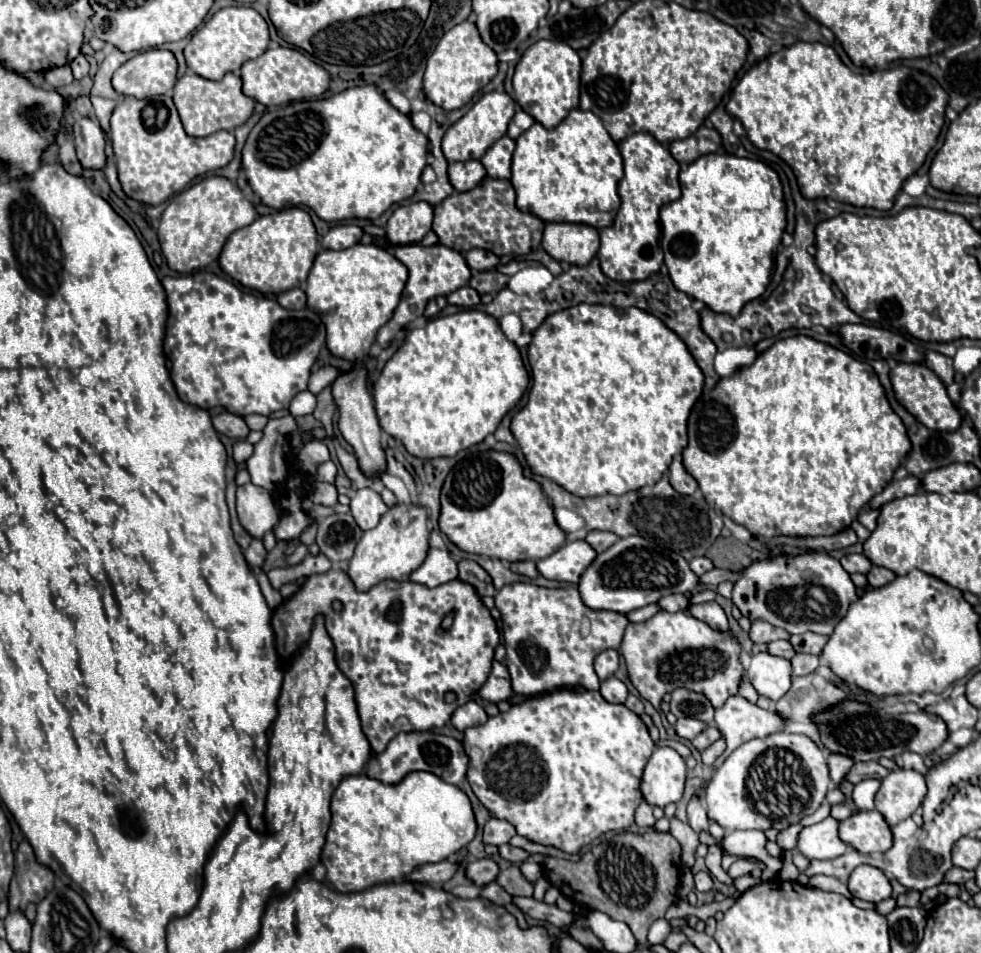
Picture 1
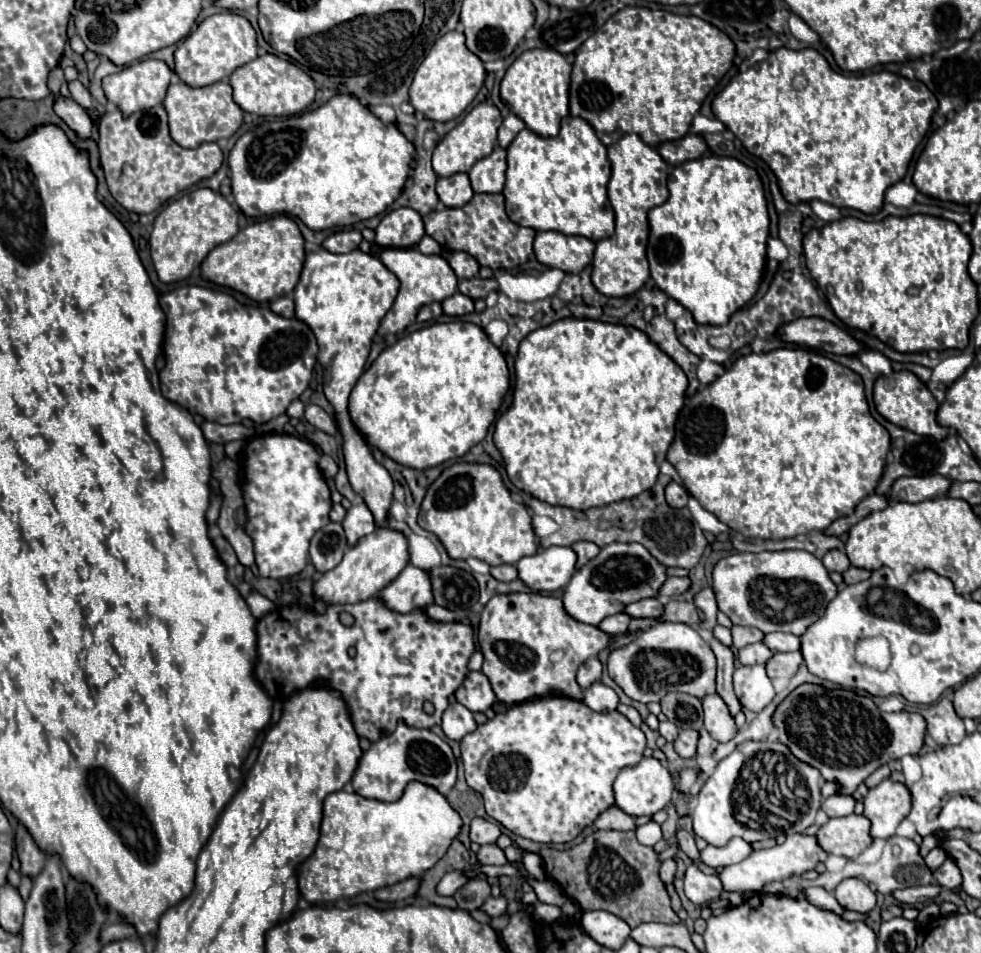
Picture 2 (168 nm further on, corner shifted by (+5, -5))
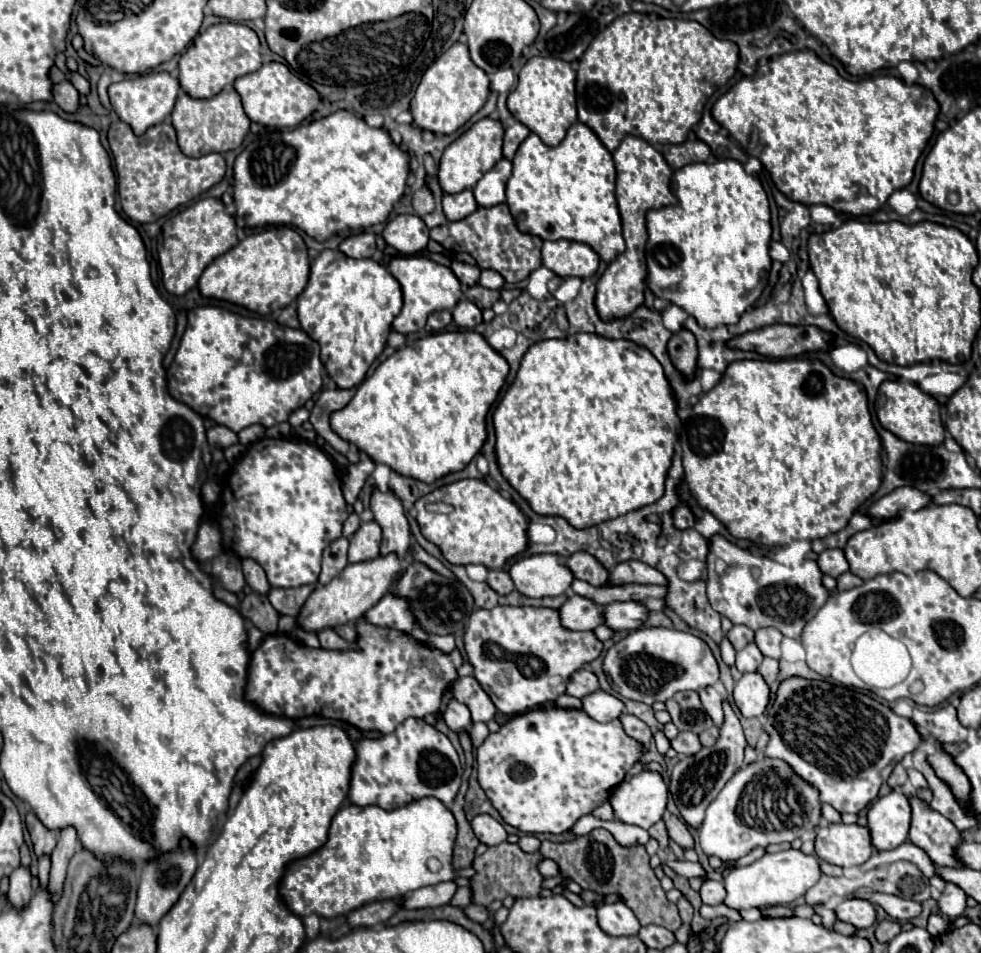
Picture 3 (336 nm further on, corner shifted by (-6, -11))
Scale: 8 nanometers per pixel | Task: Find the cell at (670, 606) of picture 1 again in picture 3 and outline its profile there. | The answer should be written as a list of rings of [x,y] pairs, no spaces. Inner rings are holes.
[[[635,601],[625,603],[609,603],[601,609],[603,623],[613,631],[635,631],[643,627],[647,619],[647,611]]]

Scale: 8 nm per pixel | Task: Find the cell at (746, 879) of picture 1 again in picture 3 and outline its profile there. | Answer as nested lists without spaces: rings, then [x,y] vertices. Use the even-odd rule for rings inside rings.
[[[707,881],[703,883],[699,895],[707,905],[721,905],[725,899],[725,887],[721,881]]]

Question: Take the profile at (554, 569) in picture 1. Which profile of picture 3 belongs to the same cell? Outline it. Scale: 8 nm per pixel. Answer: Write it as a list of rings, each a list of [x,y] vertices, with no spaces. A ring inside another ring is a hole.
[[[531,555],[515,561],[509,569],[511,581],[521,595],[555,597],[569,591],[573,575],[555,555]]]

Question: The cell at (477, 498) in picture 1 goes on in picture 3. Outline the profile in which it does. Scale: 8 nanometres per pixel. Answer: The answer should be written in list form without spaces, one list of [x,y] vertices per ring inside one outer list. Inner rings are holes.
[[[461,479],[461,481],[455,481],[455,483],[443,485],[443,487],[431,491],[429,495],[419,497],[415,501],[415,511],[417,511],[417,523],[421,527],[423,537],[427,541],[435,543],[441,549],[443,557],[451,565],[481,563],[487,569],[499,569],[511,557],[515,557],[515,555],[519,555],[519,553],[523,553],[527,549],[527,519],[525,519],[525,515],[519,511],[519,507],[511,499],[501,497],[501,493],[491,489],[481,479]],[[427,503],[437,503],[439,509],[435,513],[427,511],[425,509]]]

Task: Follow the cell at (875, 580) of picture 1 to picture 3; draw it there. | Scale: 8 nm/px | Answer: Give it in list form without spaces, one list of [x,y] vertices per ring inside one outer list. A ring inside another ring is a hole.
[[[843,573],[837,577],[837,589],[839,591],[845,591],[845,589],[851,589],[851,587],[857,587],[859,583],[863,583],[863,579],[859,579],[857,575],[851,575],[851,573]]]

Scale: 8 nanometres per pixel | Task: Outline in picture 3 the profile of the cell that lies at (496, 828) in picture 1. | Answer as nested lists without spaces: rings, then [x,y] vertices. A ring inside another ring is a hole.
[[[481,813],[481,815],[475,815],[471,819],[471,827],[473,827],[473,833],[475,837],[485,843],[485,845],[499,845],[507,839],[507,831],[503,829],[501,823],[497,823],[491,815],[487,813]]]

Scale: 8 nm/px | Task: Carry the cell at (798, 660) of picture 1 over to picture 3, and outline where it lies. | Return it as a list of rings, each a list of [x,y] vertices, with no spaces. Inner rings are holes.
[[[765,657],[757,671],[763,675],[763,679],[765,679],[767,683],[773,683],[773,681],[777,679],[777,675],[779,675],[779,663],[777,663],[777,659]]]

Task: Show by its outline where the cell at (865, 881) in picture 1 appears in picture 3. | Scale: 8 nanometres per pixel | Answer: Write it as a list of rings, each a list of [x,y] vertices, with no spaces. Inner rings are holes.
[[[843,899],[835,907],[835,915],[839,921],[851,923],[855,929],[865,929],[875,923],[875,907],[865,899]]]

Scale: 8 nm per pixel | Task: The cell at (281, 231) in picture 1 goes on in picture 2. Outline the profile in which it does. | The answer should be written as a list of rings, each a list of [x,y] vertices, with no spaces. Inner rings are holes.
[[[276,215],[240,229],[236,237],[212,249],[202,263],[202,277],[216,285],[240,291],[250,299],[272,301],[276,297],[292,295],[300,279],[304,259],[304,237],[298,225],[286,215]]]

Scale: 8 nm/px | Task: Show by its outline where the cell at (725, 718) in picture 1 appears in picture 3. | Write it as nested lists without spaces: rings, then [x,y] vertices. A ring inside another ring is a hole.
[[[705,687],[699,691],[703,709],[709,713],[709,717],[713,719],[713,723],[719,727],[723,723],[723,709],[721,709],[721,699],[719,699],[719,691],[715,687]]]

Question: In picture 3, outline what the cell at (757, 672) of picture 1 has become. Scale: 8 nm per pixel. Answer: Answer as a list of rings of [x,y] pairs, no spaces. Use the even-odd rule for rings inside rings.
[[[743,673],[743,677],[735,683],[733,701],[743,717],[759,717],[765,713],[769,703],[769,687],[761,675]]]

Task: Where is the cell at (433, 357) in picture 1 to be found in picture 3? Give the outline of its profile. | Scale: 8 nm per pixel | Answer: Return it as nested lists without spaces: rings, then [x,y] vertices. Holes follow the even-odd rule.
[[[445,331],[445,333],[433,333],[433,335],[427,335],[423,339],[419,339],[415,345],[411,347],[405,347],[405,349],[397,349],[391,357],[387,357],[375,371],[371,377],[367,377],[355,391],[353,399],[339,411],[333,411],[331,413],[331,429],[345,441],[349,441],[351,445],[355,445],[359,451],[365,451],[375,463],[385,463],[389,465],[393,471],[397,471],[399,475],[405,475],[405,477],[413,477],[417,481],[423,481],[423,483],[433,483],[437,479],[441,479],[443,475],[447,473],[455,473],[455,471],[461,471],[463,467],[467,467],[467,463],[479,453],[481,445],[485,443],[487,439],[487,427],[485,427],[485,417],[487,417],[487,411],[489,407],[495,403],[497,395],[499,395],[499,389],[503,387],[505,383],[505,377],[509,373],[509,365],[507,361],[475,331]]]

